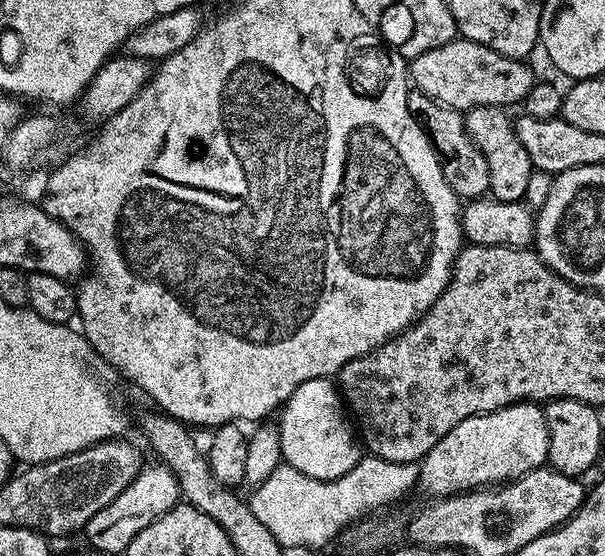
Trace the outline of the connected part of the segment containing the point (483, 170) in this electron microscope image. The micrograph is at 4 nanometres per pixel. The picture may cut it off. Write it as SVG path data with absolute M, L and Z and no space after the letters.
M416 90L410 91L407 110L411 110L413 117L429 135L429 141L433 143L433 148L441 159L441 169L443 178L447 178L447 186L451 186L453 193L462 201L482 199L489 192L491 174L487 171L487 160L483 158L479 146L475 146L475 142L467 134L464 115L458 109L439 104L427 94Z

